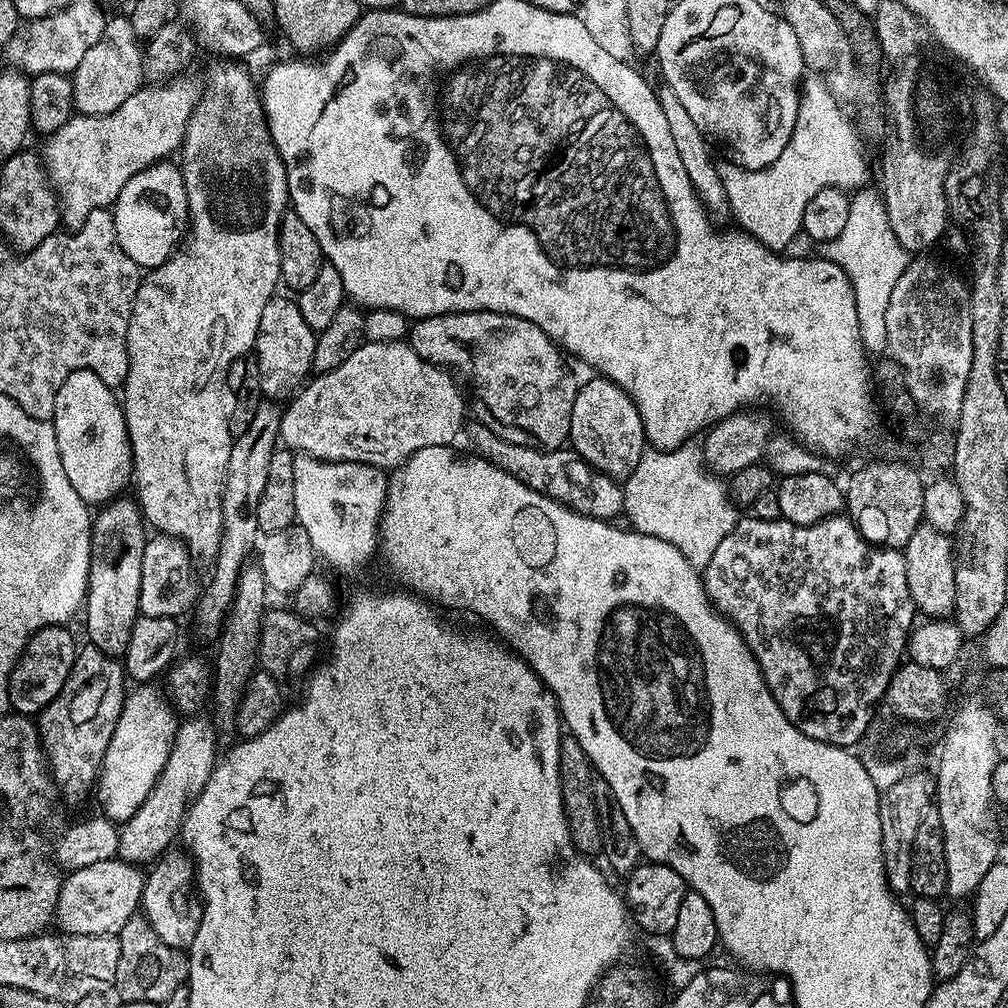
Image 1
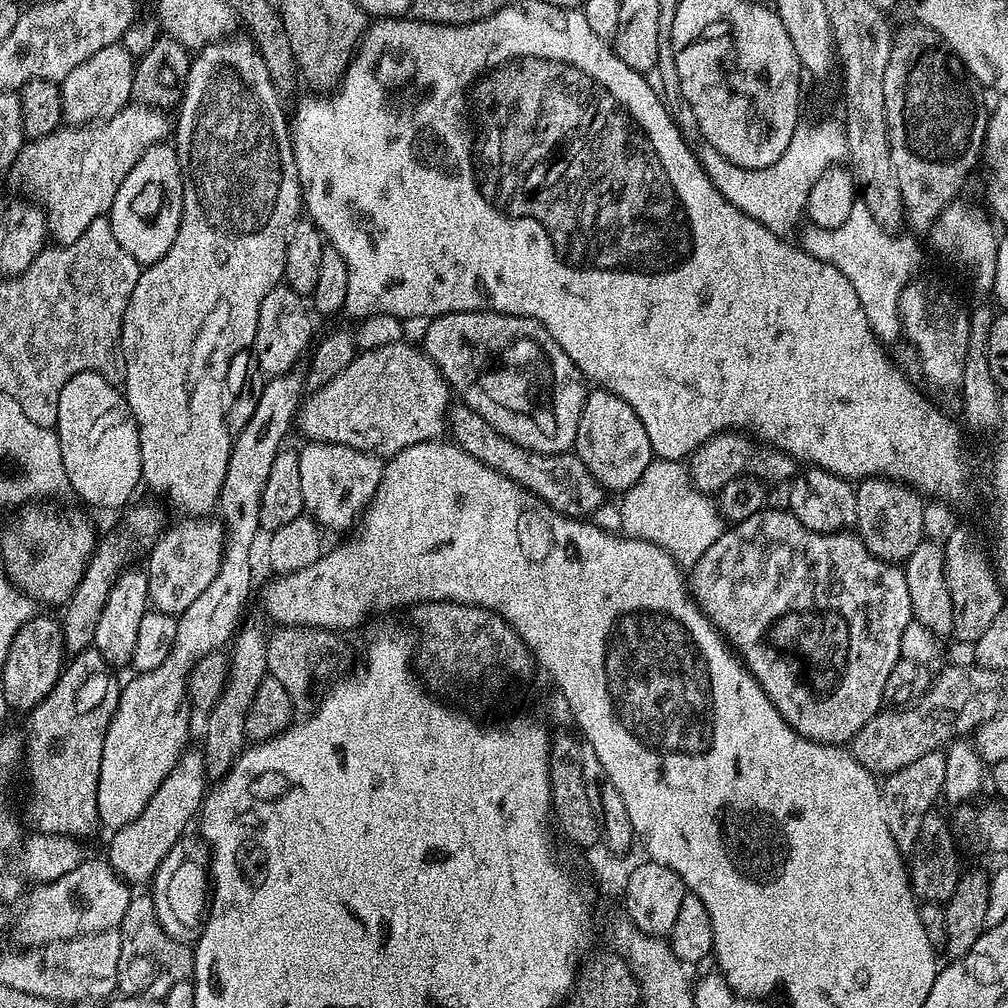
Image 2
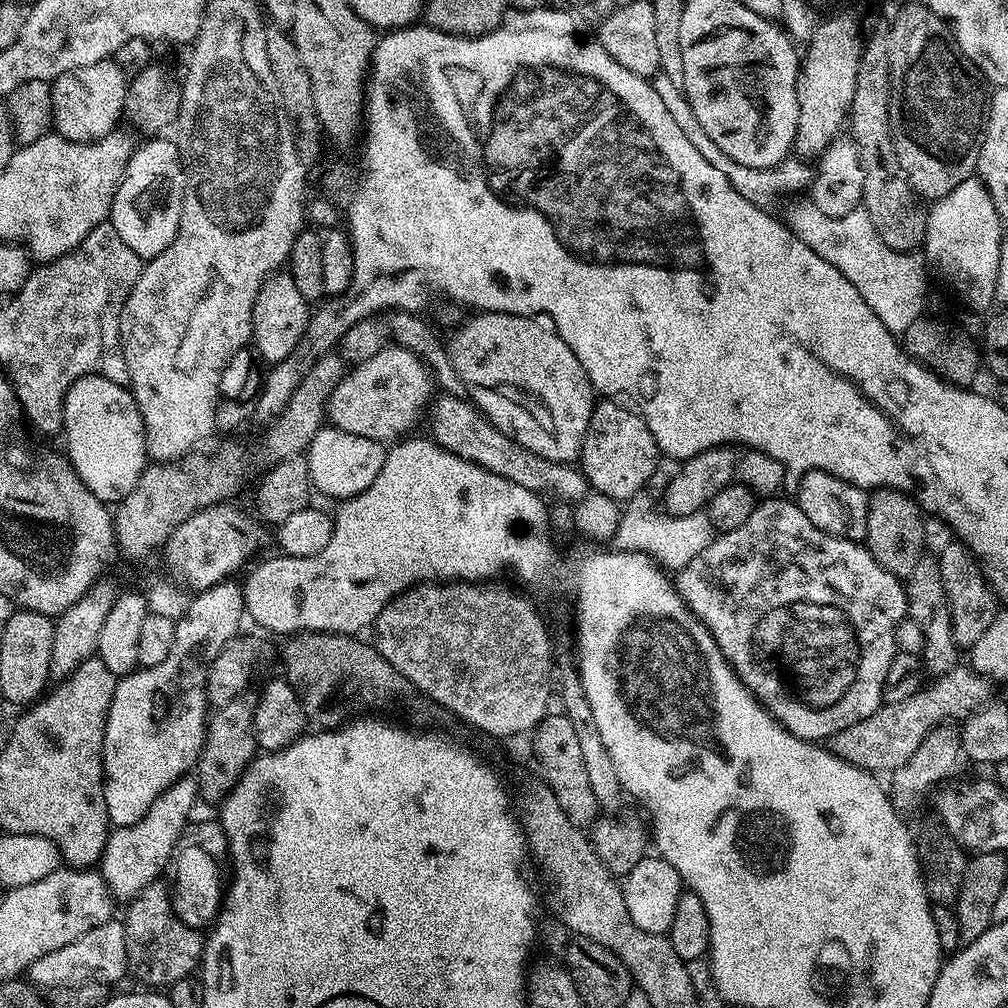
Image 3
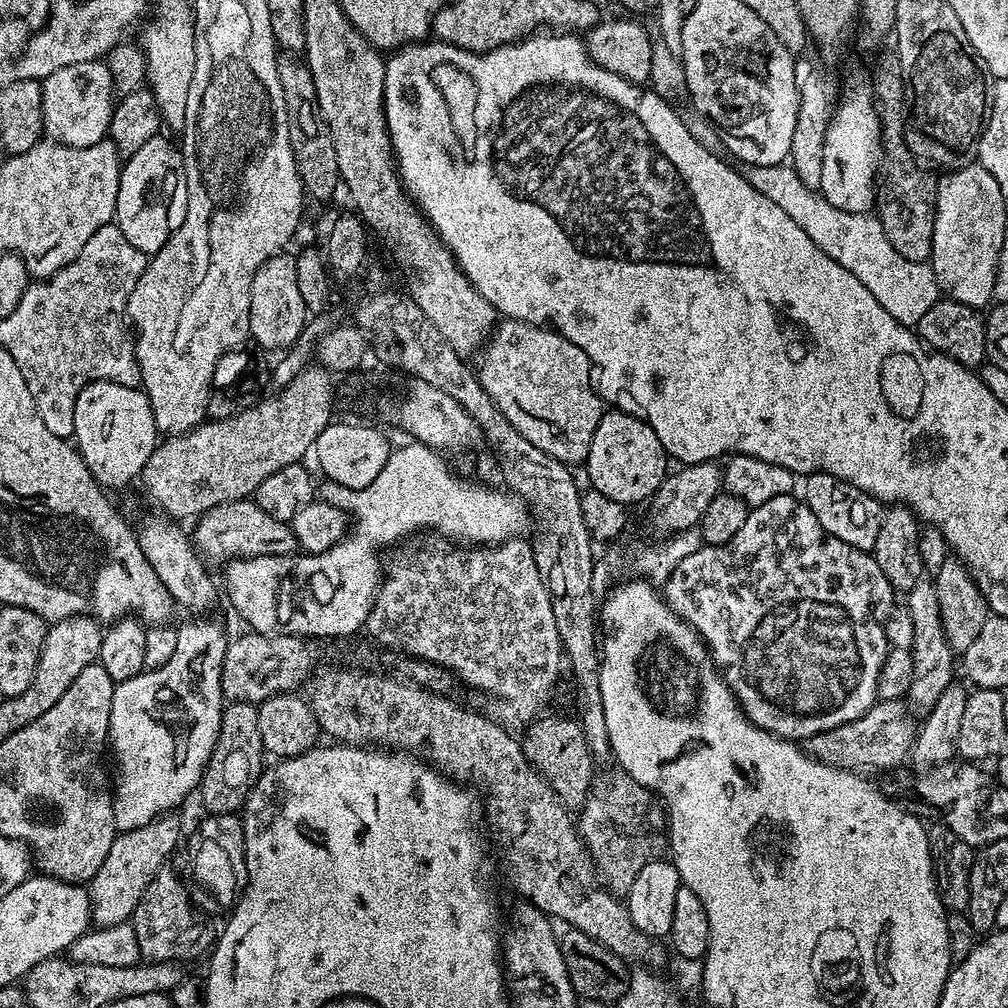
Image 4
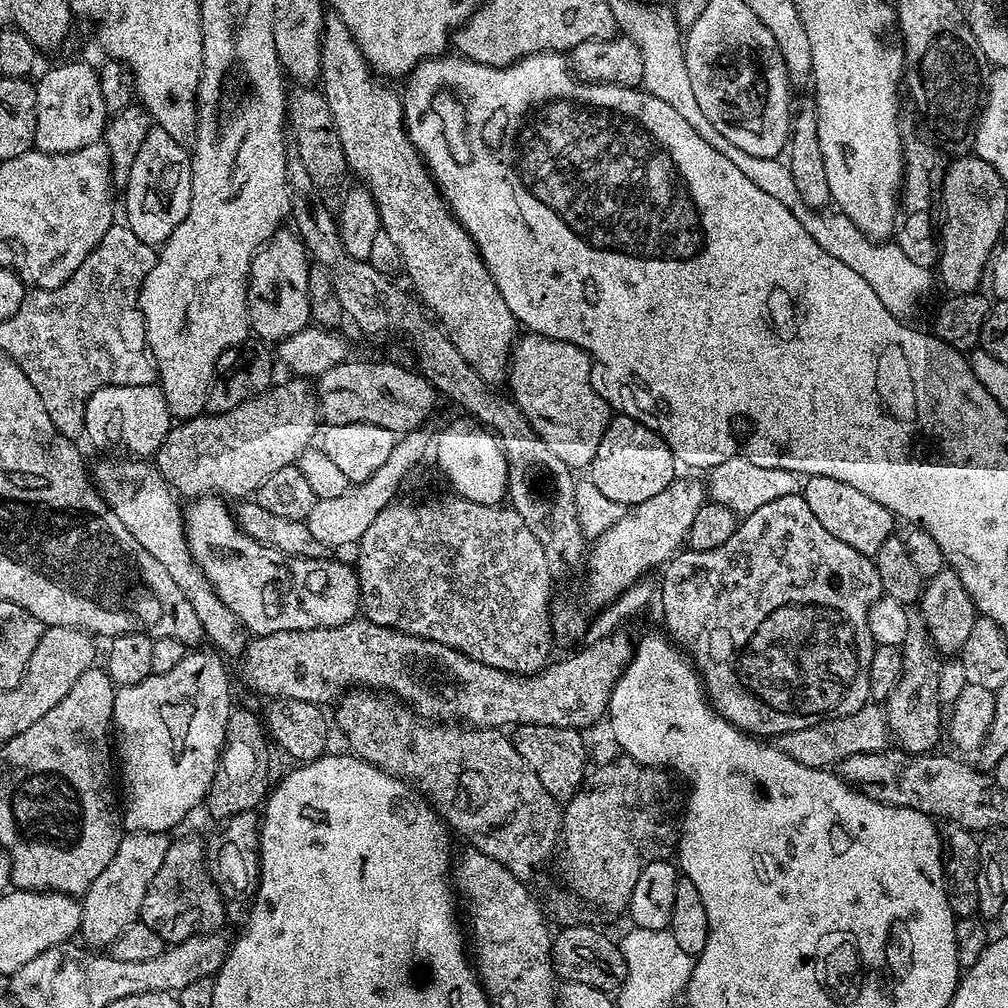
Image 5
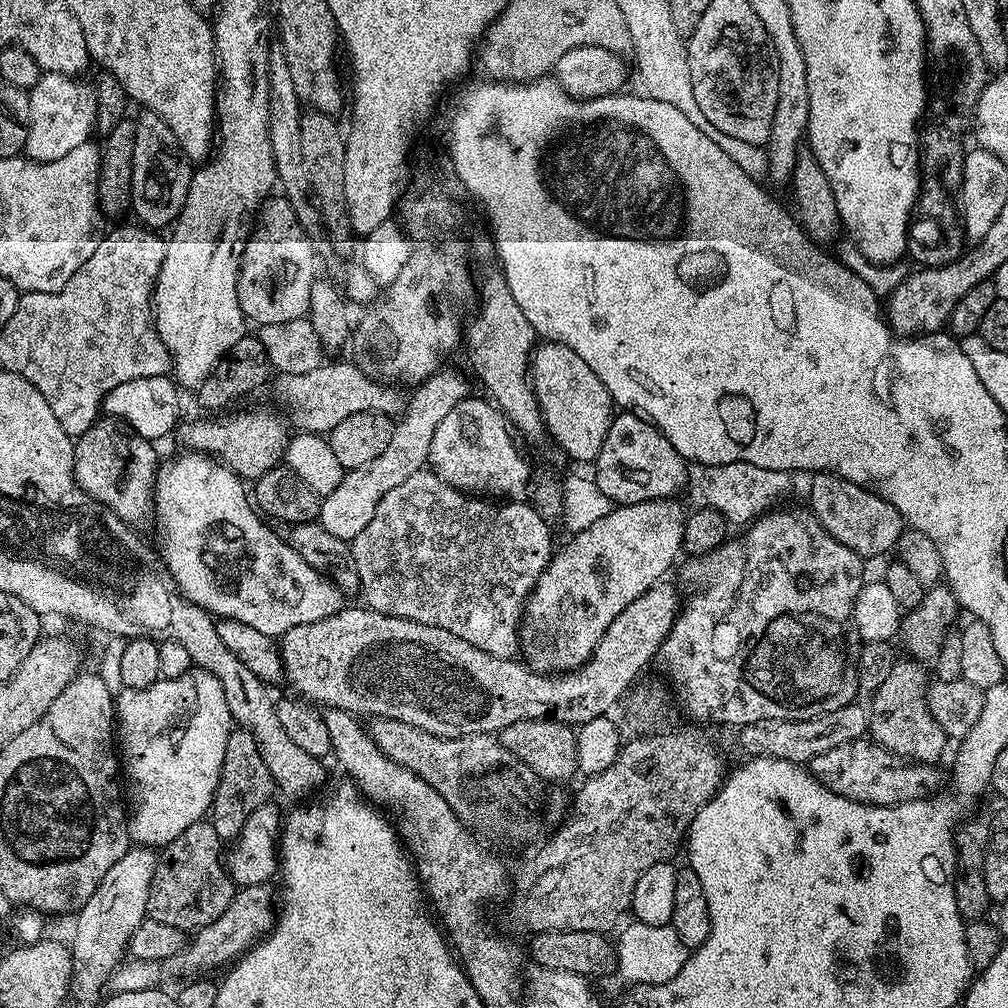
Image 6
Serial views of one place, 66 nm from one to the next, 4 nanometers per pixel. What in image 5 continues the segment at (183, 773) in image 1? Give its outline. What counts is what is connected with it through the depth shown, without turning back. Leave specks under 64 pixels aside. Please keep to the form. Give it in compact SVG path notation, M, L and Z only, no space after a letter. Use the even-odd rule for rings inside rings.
M128 832L121 835L118 850L114 850L114 858L110 858L110 866L106 866L106 870L102 870L98 878L94 878L90 890L82 897L78 936L85 940L85 945L93 944L88 946L96 950L107 949L122 930L139 921L142 898L146 898L146 890L150 882L154 882L154 874L158 874L158 869L162 867L162 858L166 858L169 843L169 837L163 832Z

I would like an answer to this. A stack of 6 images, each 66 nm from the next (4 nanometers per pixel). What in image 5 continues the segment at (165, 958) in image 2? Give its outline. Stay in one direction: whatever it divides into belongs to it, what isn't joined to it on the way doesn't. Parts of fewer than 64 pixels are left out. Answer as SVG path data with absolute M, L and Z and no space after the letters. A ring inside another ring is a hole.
M184 836L169 843L166 858L162 858L162 867L158 874L154 874L154 882L150 882L146 890L146 898L142 898L139 923L150 926L154 934L163 938L165 945L171 946L181 944L191 936L221 931L225 927L224 907L226 901L208 871L205 841Z

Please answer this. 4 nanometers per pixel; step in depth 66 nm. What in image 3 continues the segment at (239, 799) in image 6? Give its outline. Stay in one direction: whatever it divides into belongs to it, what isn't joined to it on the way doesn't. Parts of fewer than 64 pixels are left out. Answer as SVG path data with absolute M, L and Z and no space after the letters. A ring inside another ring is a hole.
M245 690L230 698L226 706L215 709L209 715L208 726L204 732L204 745L194 769L196 791L203 803L205 800L206 803L216 806L224 801L257 755L258 749L252 729L256 697L255 691Z

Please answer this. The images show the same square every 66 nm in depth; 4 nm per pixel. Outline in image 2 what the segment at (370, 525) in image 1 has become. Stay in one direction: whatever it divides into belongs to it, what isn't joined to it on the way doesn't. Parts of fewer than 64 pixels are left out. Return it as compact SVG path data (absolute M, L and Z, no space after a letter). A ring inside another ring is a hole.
M308 442L305 445L305 448L299 449L299 454L302 466L302 498L307 515L324 530L333 528L340 532L343 528L351 529L361 519L364 509L378 490L385 461L371 452L354 450L341 444Z

